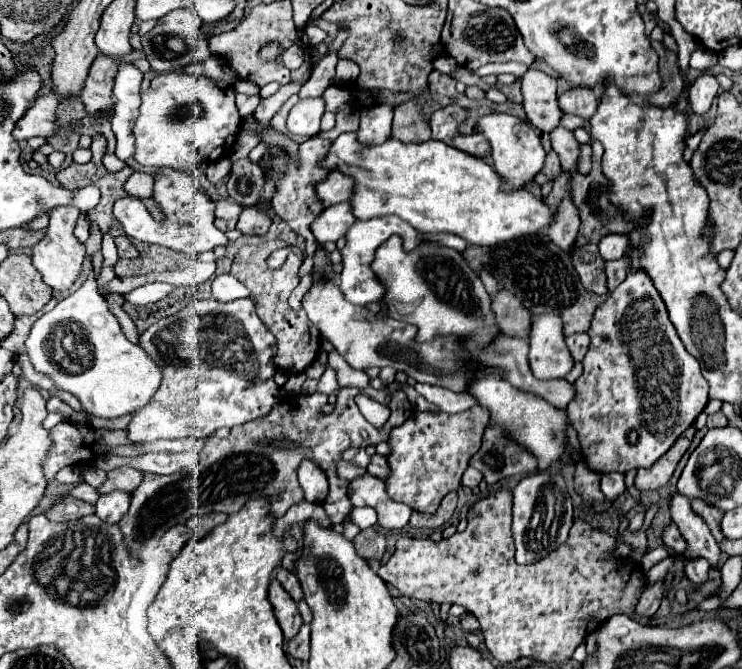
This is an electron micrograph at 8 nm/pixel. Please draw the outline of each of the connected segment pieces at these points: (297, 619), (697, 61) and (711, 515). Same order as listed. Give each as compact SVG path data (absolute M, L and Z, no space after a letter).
M276 577L270 579L270 587L268 587L268 599L274 607L274 615L276 615L276 621L284 633L286 639L294 637L302 625L302 617L298 613L298 607L296 603L290 599L290 595L286 595L284 587L278 583Z
M702 45L692 53L692 59L690 59L690 67L698 69L698 71L712 69L716 63L718 63L716 53L710 51L710 49L706 49L706 47L702 47Z
M694 499L694 501L692 501L692 509L694 509L694 513L698 513L698 515L706 521L706 525L710 527L710 531L712 531L712 535L714 535L714 539L716 539L718 543L726 541L726 537L722 535L722 529L718 527L718 523L722 521L722 515L724 515L720 509L716 509L716 507L712 507L710 503L700 501L700 499Z

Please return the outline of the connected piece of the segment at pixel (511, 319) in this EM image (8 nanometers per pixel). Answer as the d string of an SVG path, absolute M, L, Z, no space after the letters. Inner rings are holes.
M500 289L496 297L492 297L492 307L496 311L498 327L516 339L528 339L532 327L532 315L526 307L506 289Z

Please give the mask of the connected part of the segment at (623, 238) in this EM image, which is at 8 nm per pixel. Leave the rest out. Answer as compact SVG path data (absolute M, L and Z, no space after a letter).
M614 233L614 235L606 235L598 247L600 247L600 253L602 257L608 261L608 259L620 259L626 255L626 251L630 249L632 241L628 235L622 235L622 233Z

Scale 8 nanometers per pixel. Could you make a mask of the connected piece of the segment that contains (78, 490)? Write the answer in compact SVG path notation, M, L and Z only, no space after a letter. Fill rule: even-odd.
M81 482L78 486L73 488L73 491L68 492L66 495L63 495L59 498L59 501L62 501L65 497L72 496L77 499L84 500L86 502L89 502L93 505L96 504L96 501L98 500L98 493L97 491L87 484L86 482Z

